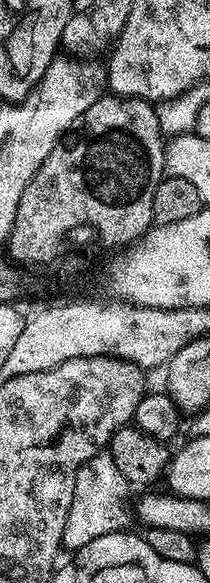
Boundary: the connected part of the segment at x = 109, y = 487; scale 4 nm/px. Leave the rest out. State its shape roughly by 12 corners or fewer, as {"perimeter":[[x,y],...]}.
{"perimeter":[[109,451],[75,474],[62,546],[131,527],[130,491]]}

